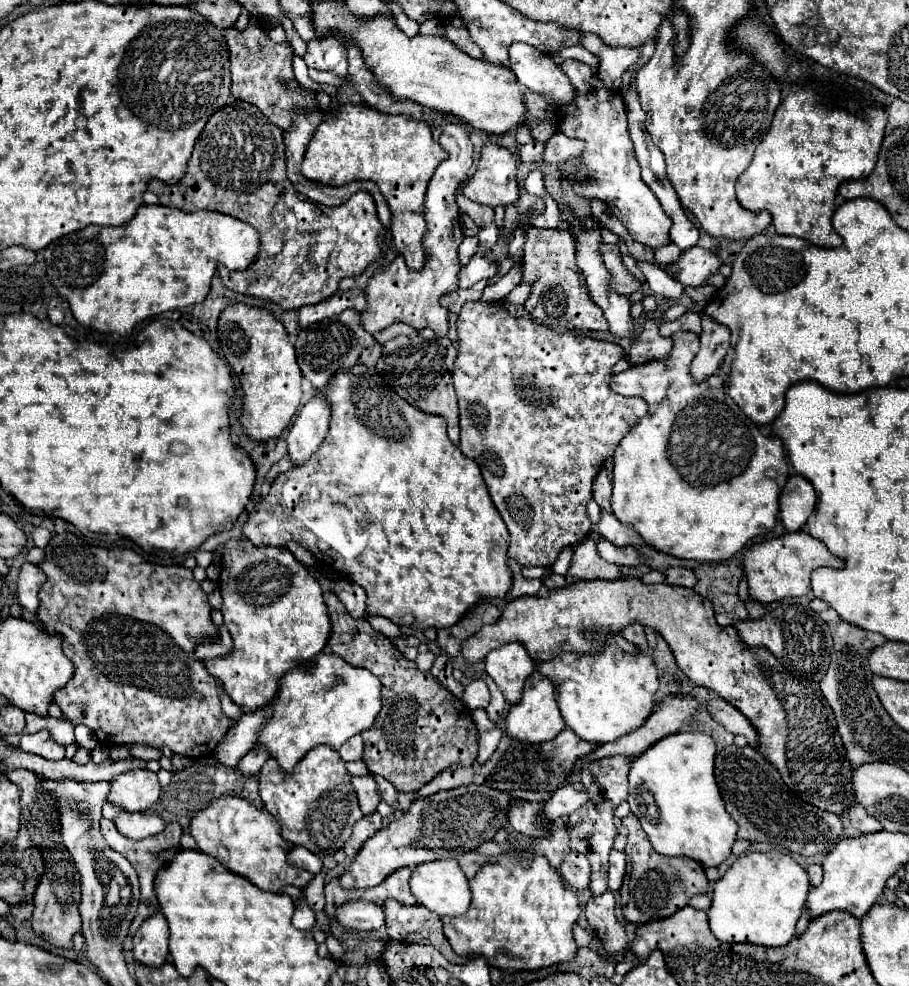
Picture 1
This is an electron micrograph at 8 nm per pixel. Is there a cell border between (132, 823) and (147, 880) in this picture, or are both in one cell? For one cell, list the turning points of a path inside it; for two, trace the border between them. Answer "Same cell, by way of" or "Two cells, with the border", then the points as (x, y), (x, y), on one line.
Two cells, with the border (112, 820), (116, 828), (124, 836), (134, 840), (141, 840), (160, 833), (164, 830), (167, 823)

